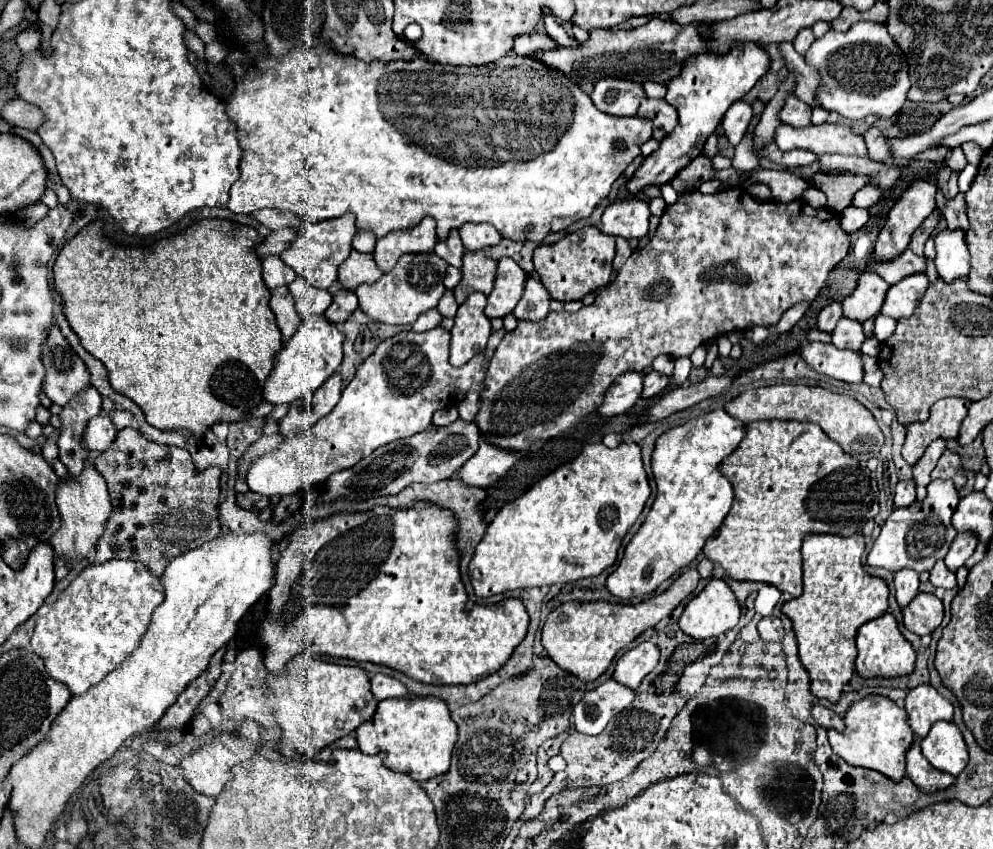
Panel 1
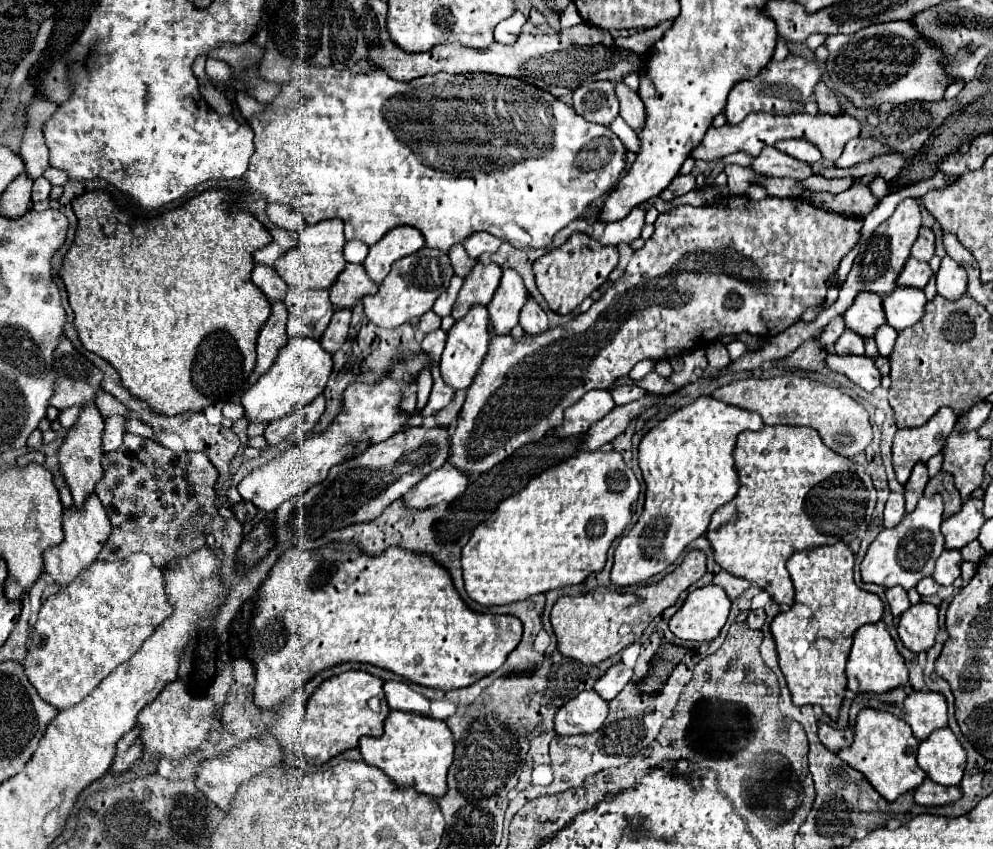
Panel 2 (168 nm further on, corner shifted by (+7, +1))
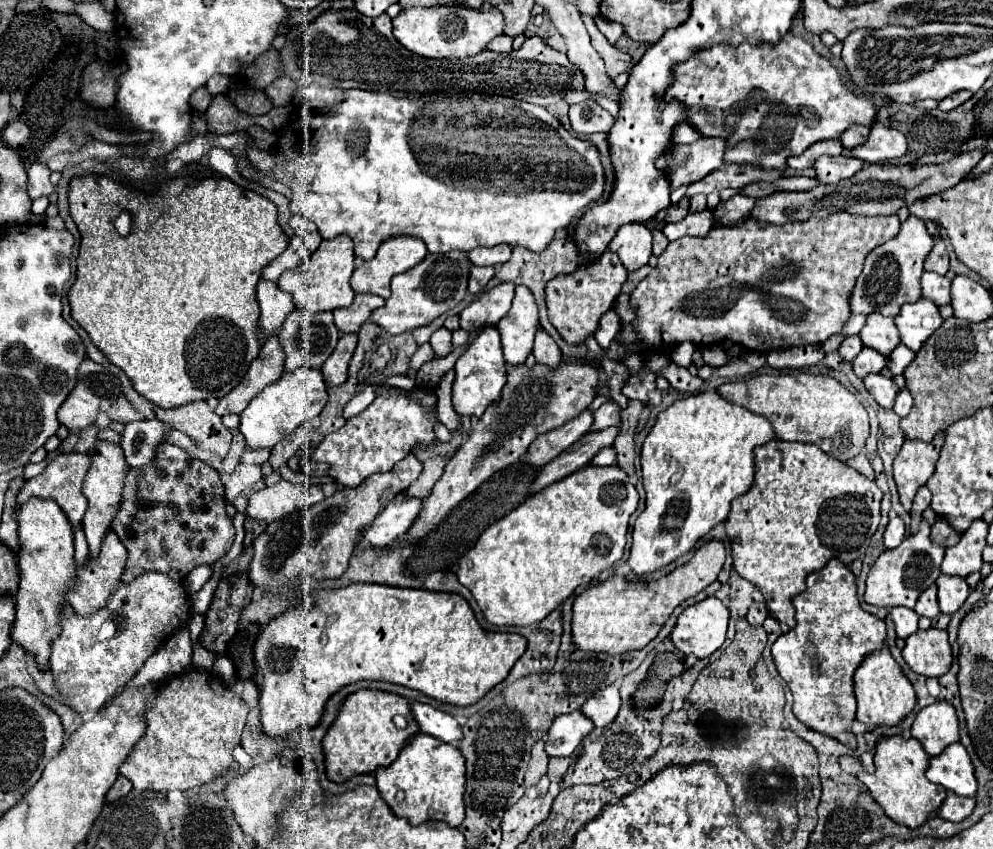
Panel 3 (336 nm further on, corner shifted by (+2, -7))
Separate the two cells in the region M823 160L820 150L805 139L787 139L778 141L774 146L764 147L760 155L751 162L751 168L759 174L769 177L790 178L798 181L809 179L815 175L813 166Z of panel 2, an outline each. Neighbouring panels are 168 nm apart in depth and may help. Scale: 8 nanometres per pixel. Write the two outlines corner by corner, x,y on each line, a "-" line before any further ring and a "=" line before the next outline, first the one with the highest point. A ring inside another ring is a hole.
787,139
778,141
774,144
774,148
778,151
790,155
793,159
798,159
809,164
819,164
822,162
822,154
820,150
805,139
=
774,146
764,147
760,155
754,158
754,162
751,162
752,170
759,174
798,181
804,181
811,175
815,175
813,166
813,164
793,159
790,155
778,151

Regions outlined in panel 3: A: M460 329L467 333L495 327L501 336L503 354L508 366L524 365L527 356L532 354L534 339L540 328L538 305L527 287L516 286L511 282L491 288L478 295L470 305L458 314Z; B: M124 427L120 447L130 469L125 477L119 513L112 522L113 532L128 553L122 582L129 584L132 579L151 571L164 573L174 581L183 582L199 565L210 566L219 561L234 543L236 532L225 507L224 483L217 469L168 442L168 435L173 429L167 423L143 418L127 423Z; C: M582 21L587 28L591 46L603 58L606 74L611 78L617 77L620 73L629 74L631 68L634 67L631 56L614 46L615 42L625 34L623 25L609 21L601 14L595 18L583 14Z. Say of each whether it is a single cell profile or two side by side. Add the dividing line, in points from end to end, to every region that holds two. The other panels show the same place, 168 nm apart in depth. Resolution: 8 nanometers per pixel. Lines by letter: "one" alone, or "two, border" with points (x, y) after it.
A: two, border (516, 286), (506, 315), (497, 324), (497, 327)
B: two, border (167, 442), (165, 441), (157, 449), (154, 457), (146, 465), (130, 468)
C: two, border (594, 18), (595, 25), (613, 44)

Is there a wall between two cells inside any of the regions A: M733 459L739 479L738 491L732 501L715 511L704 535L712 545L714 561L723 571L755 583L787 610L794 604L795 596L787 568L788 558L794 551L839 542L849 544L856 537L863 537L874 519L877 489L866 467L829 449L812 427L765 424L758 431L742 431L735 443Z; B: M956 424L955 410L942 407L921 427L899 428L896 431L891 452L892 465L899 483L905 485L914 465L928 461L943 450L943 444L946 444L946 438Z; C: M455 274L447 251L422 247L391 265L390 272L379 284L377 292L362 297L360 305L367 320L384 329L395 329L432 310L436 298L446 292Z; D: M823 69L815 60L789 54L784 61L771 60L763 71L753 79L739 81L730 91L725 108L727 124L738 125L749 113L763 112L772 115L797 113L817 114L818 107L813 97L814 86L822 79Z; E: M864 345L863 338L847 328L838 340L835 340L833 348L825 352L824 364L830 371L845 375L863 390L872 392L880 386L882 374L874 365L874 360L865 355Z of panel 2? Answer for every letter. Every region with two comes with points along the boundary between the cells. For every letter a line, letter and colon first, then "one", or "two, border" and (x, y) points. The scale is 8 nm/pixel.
A: one
B: one
C: one
D: one
E: two, border (831, 350), (838, 354), (864, 354)

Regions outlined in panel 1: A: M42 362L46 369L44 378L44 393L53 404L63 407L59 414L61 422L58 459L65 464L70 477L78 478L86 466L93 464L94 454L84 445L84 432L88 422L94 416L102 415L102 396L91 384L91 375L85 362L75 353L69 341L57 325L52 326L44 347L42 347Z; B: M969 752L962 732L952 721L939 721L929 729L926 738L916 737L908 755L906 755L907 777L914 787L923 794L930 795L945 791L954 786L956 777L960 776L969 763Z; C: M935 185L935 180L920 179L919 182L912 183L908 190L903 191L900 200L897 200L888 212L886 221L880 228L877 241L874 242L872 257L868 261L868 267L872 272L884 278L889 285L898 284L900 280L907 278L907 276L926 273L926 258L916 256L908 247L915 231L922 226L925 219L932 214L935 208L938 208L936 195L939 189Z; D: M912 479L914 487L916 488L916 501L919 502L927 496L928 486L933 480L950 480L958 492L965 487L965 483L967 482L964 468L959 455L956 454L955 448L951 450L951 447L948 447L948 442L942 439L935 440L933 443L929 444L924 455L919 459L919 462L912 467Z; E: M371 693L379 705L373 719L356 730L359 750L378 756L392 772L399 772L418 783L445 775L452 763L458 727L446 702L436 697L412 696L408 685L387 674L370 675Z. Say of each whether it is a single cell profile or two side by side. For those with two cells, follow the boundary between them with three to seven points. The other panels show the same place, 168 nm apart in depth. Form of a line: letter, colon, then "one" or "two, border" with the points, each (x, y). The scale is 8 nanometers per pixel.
A: two, border (91, 385), (78, 392), (63, 407)
B: two, border (921, 739), (919, 745), (922, 755), (935, 768), (955, 777)
C: two, border (907, 249), (889, 262), (878, 263), (871, 259)
D: two, border (947, 446), (931, 472), (929, 477), (931, 481)
E: two, border (412, 696), (407, 698), (385, 698), (379, 701)

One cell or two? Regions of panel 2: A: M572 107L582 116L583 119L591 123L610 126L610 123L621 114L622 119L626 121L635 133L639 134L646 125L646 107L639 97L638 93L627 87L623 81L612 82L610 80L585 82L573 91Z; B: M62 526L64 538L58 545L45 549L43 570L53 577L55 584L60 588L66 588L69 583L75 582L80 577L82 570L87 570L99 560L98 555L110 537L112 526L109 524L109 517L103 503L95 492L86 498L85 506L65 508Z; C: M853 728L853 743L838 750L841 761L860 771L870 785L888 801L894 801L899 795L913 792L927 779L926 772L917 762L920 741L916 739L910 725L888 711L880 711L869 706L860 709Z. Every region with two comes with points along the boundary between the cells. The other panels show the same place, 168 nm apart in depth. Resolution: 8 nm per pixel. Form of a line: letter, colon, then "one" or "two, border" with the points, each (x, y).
A: two, border (615, 82), (614, 93), (618, 99), (619, 113)
B: one
C: one

